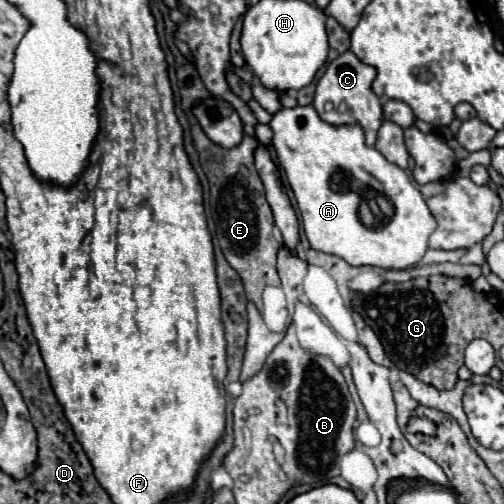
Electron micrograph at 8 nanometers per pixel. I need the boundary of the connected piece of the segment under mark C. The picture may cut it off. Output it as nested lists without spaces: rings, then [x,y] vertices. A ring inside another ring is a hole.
[[[346,51],[344,55],[336,57],[326,73],[322,75],[322,79],[318,81],[316,85],[316,97],[314,97],[314,107],[316,111],[320,113],[320,117],[332,125],[344,125],[344,123],[360,123],[364,127],[364,133],[366,133],[366,145],[374,145],[376,141],[376,133],[382,125],[382,103],[378,99],[378,95],[372,91],[372,81],[376,77],[376,69],[372,65],[366,65],[366,63],[360,63],[360,59],[356,59],[356,55],[352,51]],[[326,101],[332,101],[334,103],[334,109],[338,109],[340,103],[346,103],[346,109],[344,113],[340,111],[330,111],[330,113],[322,113],[324,109],[324,103]]]

